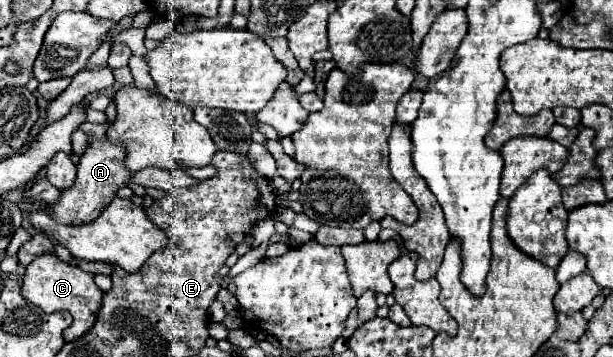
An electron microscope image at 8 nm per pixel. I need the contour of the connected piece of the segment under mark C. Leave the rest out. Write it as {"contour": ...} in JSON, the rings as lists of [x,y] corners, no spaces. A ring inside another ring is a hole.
{"contour":[[[41,255],[33,263],[29,263],[21,285],[21,295],[33,305],[41,307],[45,313],[55,313],[55,311],[71,313],[73,323],[63,333],[65,341],[75,341],[95,325],[97,311],[103,299],[103,291],[95,285],[91,273],[85,273],[75,265],[67,265],[65,261],[59,261],[55,255]]]}

